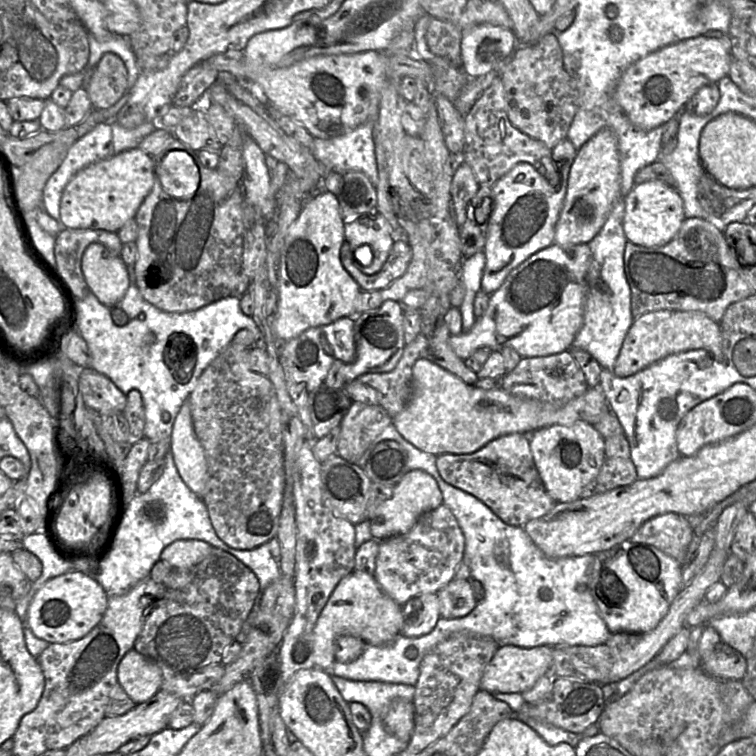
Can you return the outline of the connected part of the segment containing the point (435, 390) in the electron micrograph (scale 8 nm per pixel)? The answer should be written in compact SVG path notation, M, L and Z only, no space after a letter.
M419 359L414 364L412 384L411 399L402 411L392 418L392 423L407 441L418 449L435 456L444 453L473 453L500 436L517 432L534 432L555 424L571 425L585 422L593 426L601 418L601 413L607 412L610 408L606 397L599 390L599 386L597 388L589 387L583 395L565 403L543 402L512 395L502 388L484 390L475 384L467 384L459 377L426 359Z

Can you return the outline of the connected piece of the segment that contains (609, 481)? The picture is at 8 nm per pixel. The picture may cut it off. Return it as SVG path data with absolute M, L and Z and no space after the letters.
M606 458L598 475L583 488L580 497L587 499L618 487L628 486L637 478L631 458Z

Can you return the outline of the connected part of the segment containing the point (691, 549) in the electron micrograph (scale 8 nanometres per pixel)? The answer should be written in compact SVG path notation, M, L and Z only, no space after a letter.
M666 513L644 522L629 541L653 546L680 564L692 560L699 544L694 528L685 516Z

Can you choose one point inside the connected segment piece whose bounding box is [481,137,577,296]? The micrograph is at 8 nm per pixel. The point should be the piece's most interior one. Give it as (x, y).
(526, 208)

